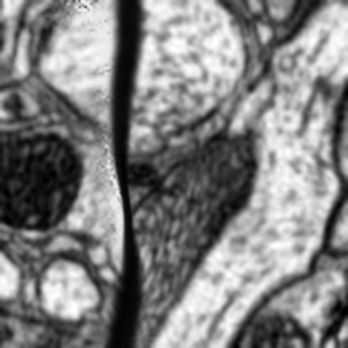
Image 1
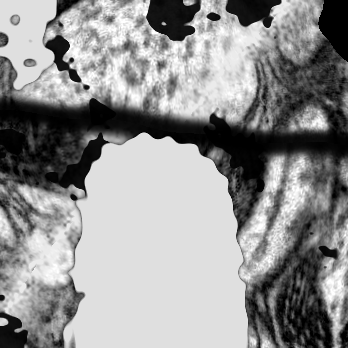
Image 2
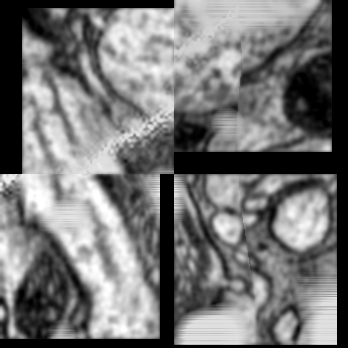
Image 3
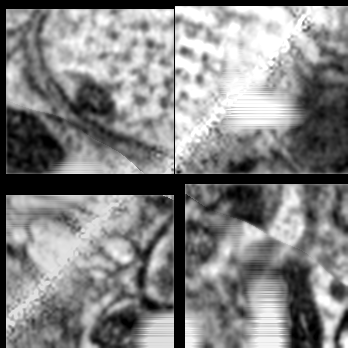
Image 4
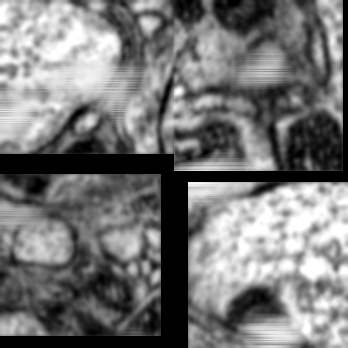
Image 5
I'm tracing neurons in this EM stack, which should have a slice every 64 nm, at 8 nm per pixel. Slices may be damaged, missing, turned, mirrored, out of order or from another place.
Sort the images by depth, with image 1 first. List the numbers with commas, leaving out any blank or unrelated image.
1, 3, 2, 4, 5

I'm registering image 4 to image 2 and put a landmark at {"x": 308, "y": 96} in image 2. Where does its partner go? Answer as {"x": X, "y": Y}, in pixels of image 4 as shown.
{"x": 331, "y": 84}

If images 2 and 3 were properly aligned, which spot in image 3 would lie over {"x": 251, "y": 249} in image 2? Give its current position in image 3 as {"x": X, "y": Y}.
{"x": 107, "y": 228}

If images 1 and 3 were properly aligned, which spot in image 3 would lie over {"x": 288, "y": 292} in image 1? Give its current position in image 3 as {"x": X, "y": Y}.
{"x": 34, "y": 251}

